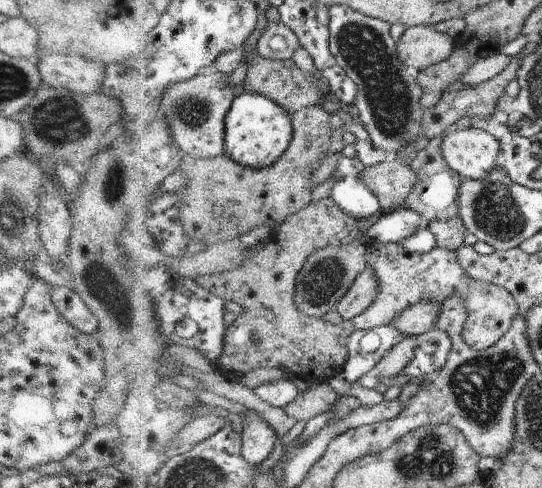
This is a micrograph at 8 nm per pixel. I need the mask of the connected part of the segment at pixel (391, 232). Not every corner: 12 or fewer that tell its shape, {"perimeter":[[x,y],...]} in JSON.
{"perimeter":[[405,205],[384,213],[371,242],[400,243],[426,229],[424,215]]}

